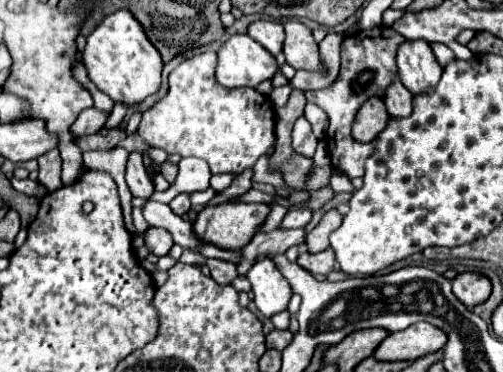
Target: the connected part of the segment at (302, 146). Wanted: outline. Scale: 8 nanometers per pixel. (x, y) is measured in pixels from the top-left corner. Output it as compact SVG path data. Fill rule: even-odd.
M300 117L296 121L294 129L292 129L292 147L294 147L294 151L300 153L300 155L306 155L306 157L312 157L314 151L316 151L316 143L318 143L318 139L314 137L308 119Z

